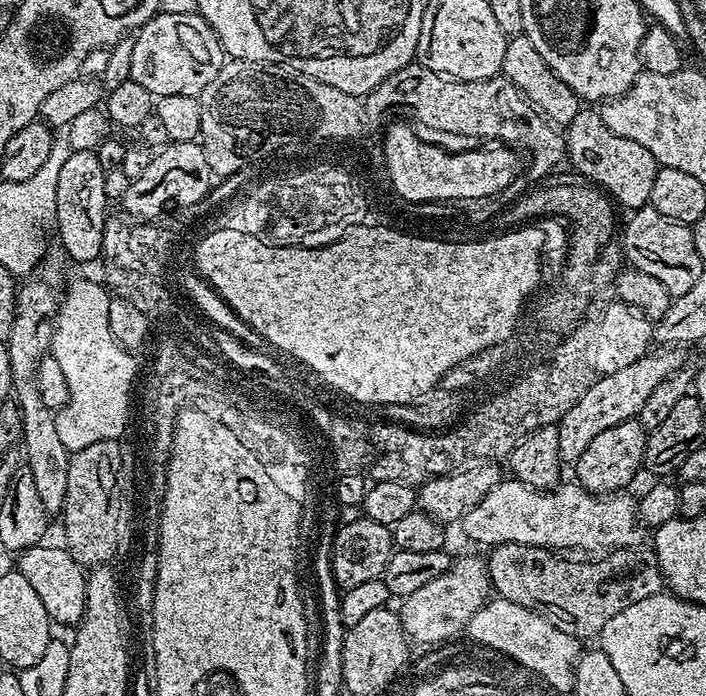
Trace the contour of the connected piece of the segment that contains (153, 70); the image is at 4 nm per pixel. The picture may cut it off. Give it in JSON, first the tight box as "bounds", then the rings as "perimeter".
{"bounds":[130,11,226,98],"perimeter":[[[161,11],[137,31],[134,42],[130,60],[131,80],[145,87],[156,98],[166,94],[186,94],[199,97],[200,92],[214,80],[221,66],[226,63],[224,48],[218,42],[213,28],[197,12]]]}

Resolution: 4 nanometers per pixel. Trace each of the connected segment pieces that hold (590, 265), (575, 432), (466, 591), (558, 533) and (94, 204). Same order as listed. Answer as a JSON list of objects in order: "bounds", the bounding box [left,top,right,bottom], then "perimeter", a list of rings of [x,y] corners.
[{"bounds":[507,182,616,280],"perimeter":[[[588,182],[580,184],[552,184],[549,188],[536,186],[533,192],[528,192],[524,197],[517,199],[507,209],[509,225],[516,226],[521,222],[532,222],[535,216],[565,216],[572,223],[572,245],[568,248],[568,261],[565,262],[559,273],[559,280],[594,280],[596,273],[596,259],[600,251],[608,244],[612,231],[616,228],[616,212],[613,201],[601,189]]]},{"bounds":[558,346,686,465],"perimeter":[[[660,346],[650,350],[634,366],[626,366],[623,370],[614,370],[614,374],[606,374],[593,379],[592,385],[566,410],[558,425],[558,450],[560,459],[565,465],[575,465],[577,458],[602,434],[602,430],[610,430],[610,426],[618,426],[618,422],[637,419],[645,404],[646,398],[654,394],[657,386],[662,386],[666,378],[670,378],[682,367],[685,367],[686,360],[679,347]]]},{"bounds":[403,556,493,642],"perimeter":[[[464,556],[455,561],[454,567],[434,578],[434,582],[426,582],[419,590],[414,590],[403,601],[404,617],[408,631],[422,640],[436,640],[445,637],[449,642],[467,629],[470,618],[478,614],[478,610],[486,605],[493,591],[492,580],[488,576],[488,565],[476,556]]]},{"bounds":[462,478,645,554],"perimeter":[[[515,478],[501,479],[499,484],[470,509],[462,521],[464,532],[476,544],[525,544],[549,550],[568,550],[573,548],[576,554],[607,554],[615,548],[634,548],[641,543],[645,529],[638,515],[638,500],[627,491],[612,492],[609,496],[595,496],[580,487],[579,483],[561,483],[551,490],[532,488]]]},{"bounds":[54,151,110,260],"perimeter":[[[69,151],[66,163],[58,174],[56,187],[56,219],[54,229],[60,234],[60,242],[72,260],[101,259],[103,250],[103,230],[106,219],[104,207],[110,201],[105,193],[105,174],[102,162],[98,162],[95,151]]]}]

